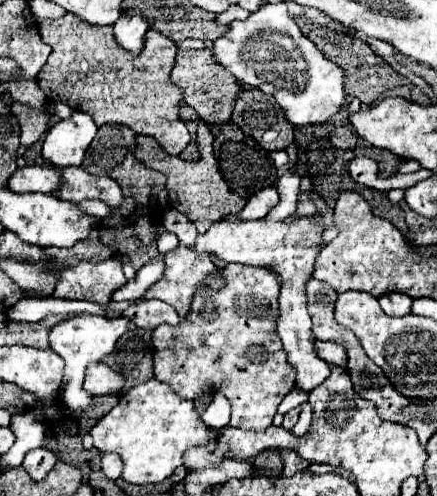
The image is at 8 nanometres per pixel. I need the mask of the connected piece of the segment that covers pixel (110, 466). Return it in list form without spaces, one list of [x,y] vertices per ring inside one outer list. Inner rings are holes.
[[[101,454],[101,470],[105,472],[107,478],[117,480],[121,476],[121,470],[123,470],[121,458],[117,454]]]

